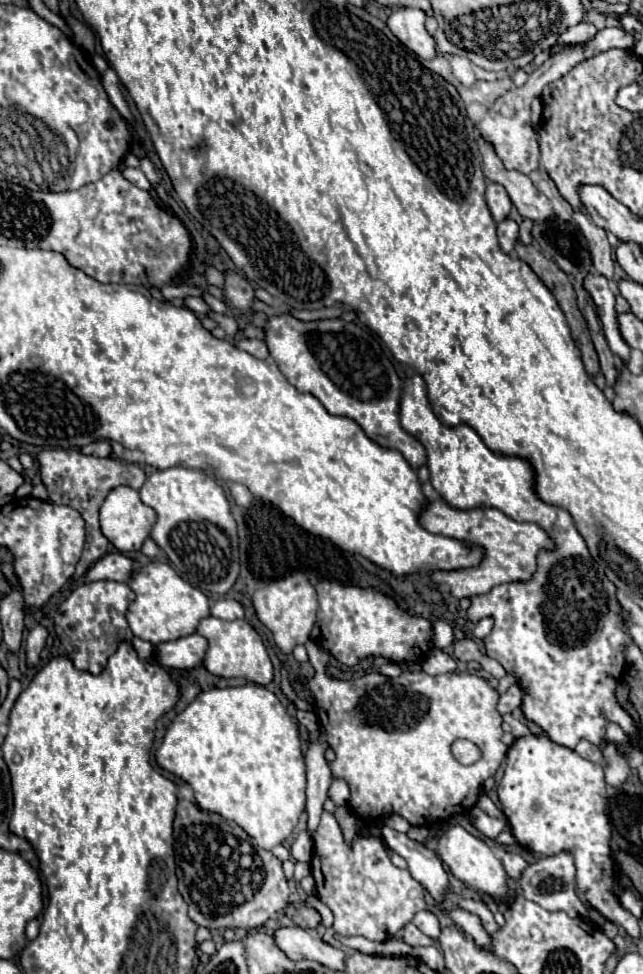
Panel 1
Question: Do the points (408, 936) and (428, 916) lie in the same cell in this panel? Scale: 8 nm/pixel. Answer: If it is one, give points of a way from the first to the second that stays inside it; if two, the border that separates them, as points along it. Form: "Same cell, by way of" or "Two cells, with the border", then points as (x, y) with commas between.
Two cells, with the border (413, 922), (414, 925), (416, 925), (418, 929), (421, 929), (426, 935), (428, 935), (428, 937), (432, 937), (432, 939), (437, 940)

